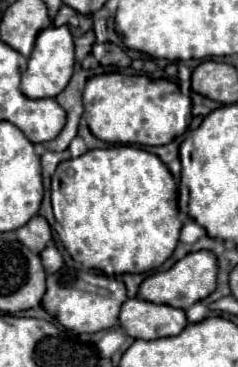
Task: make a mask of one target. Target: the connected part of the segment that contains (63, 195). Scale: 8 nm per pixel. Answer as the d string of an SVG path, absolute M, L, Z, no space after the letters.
M190 131L179 149L182 169L178 191L168 167L156 155L148 153L140 146L120 145L108 149L92 149L76 159L62 161L51 180L51 204L55 218L53 229L60 235L60 241L72 255L72 259L82 263L84 267L98 269L108 277L122 273L146 273L158 269L176 249L183 226L179 208L187 215L190 211L188 183L192 175L192 151L194 141Z

